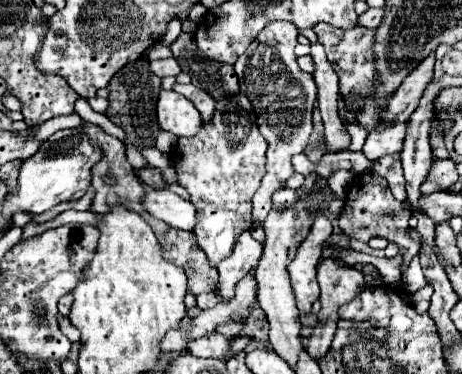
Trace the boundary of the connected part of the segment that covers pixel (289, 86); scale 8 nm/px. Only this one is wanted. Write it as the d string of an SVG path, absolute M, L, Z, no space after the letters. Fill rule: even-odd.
M272 21L262 29L262 33L256 37L256 43L246 49L242 57L234 63L236 75L240 79L240 89L246 93L246 97L252 101L254 113L256 113L256 123L260 133L268 141L268 151L266 151L266 175L262 177L260 189L252 197L252 217L254 221L264 221L268 211L272 209L272 195L274 191L282 189L290 175L294 173L292 169L292 155L302 153L308 145L308 137L312 131L312 109L316 101L316 85L312 81L312 75L304 73L294 55L294 45L296 45L298 29L296 25L290 25L290 21ZM256 47L272 47L280 59L262 59L256 55Z

